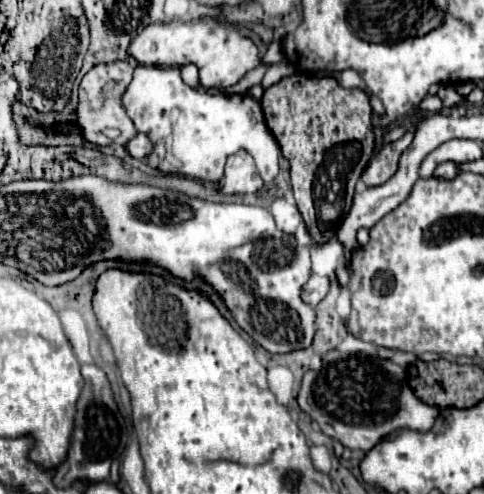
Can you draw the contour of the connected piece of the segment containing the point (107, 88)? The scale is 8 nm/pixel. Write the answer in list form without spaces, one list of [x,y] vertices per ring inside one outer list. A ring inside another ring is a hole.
[[[112,61],[112,63],[102,63],[92,67],[80,81],[78,87],[78,105],[76,105],[76,123],[58,123],[56,131],[70,135],[70,133],[80,133],[86,143],[90,145],[100,145],[106,147],[108,139],[110,143],[124,145],[130,141],[130,137],[136,135],[134,123],[128,119],[128,115],[122,109],[120,97],[126,91],[126,85],[130,83],[134,67],[128,61]],[[116,131],[116,133],[112,133]]]

